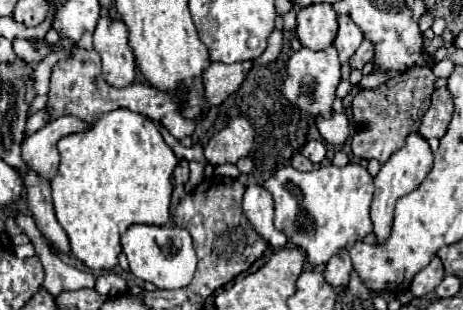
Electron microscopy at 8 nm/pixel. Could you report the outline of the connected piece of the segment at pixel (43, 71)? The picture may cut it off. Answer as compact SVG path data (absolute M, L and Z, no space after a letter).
M61 49L61 51L53 51L49 53L43 61L39 61L33 69L33 79L35 79L35 91L37 95L47 95L49 91L49 77L51 77L51 67L59 61L59 59L67 59L67 55L71 55L71 49Z

